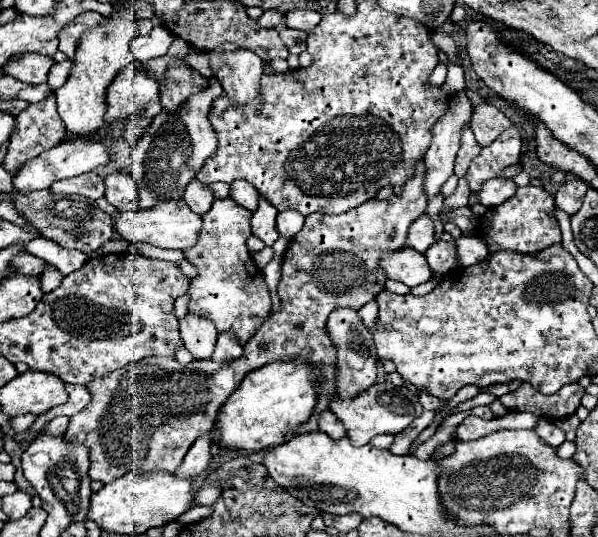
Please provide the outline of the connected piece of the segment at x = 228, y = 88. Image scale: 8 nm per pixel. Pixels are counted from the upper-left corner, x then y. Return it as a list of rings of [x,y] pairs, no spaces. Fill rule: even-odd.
[[[221,43],[219,47],[211,49],[211,61],[215,69],[215,77],[221,81],[223,91],[229,95],[229,99],[235,103],[247,103],[257,97],[259,93],[259,79],[263,75],[263,61],[249,49],[239,49],[235,43]]]

